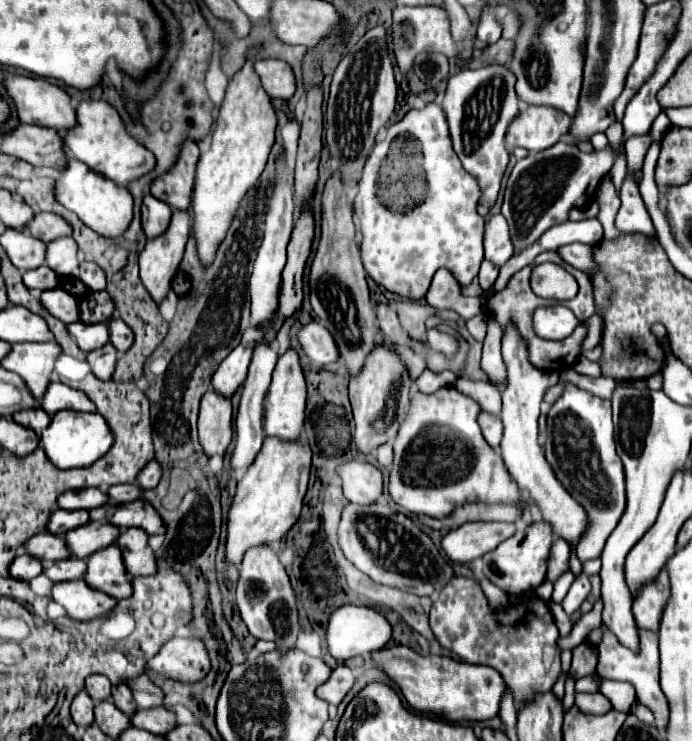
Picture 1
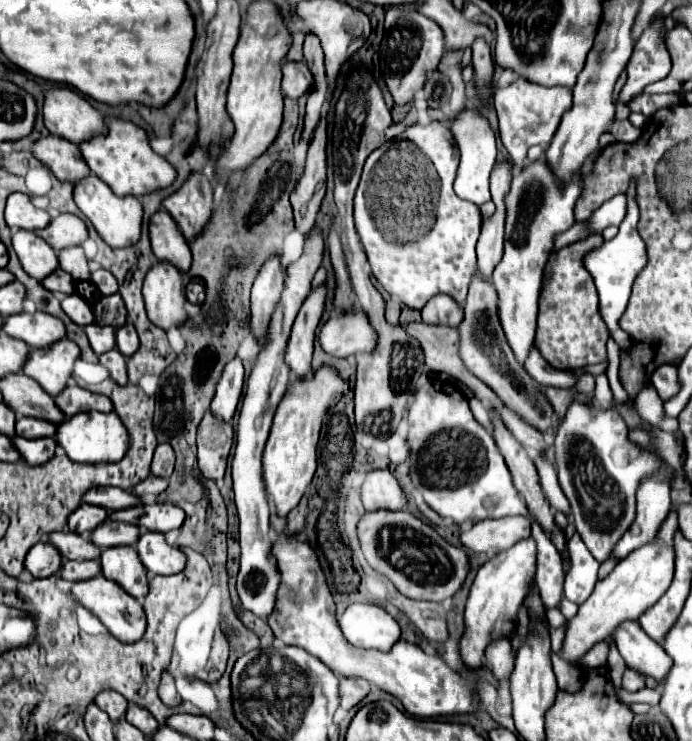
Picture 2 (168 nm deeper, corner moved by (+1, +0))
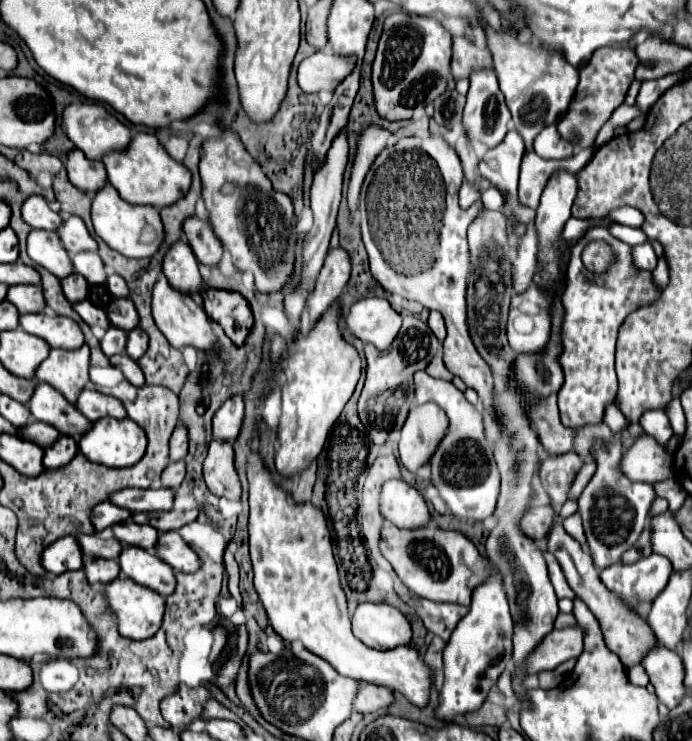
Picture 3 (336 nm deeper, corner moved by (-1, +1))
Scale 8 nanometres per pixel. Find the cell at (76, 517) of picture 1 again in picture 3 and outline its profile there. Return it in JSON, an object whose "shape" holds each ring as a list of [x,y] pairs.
{"shape":[[[100,502],[94,506],[92,510],[92,516],[90,516],[90,522],[94,526],[96,532],[102,532],[104,528],[116,524],[116,522],[122,522],[122,520],[128,520],[132,516],[132,512],[124,510],[124,508],[118,508],[110,502]]]}

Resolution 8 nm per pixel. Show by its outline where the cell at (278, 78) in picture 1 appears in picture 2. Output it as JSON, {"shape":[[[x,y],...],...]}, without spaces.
{"shape":[[[292,61],[292,63],[284,63],[282,65],[282,91],[286,97],[290,99],[298,99],[304,93],[310,91],[312,83],[314,83],[314,75],[310,73],[306,61]]]}

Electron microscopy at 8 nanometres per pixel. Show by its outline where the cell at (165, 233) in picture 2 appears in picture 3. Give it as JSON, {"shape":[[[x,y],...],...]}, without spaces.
{"shape":[[[184,240],[170,246],[162,262],[162,272],[176,290],[188,292],[188,288],[202,288],[198,260]]]}

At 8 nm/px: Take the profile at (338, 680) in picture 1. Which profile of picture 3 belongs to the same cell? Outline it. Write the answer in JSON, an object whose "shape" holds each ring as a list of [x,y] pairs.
{"shape":[[[360,684],[360,690],[356,692],[354,698],[354,710],[360,714],[368,714],[374,712],[378,708],[386,708],[392,704],[392,692],[384,686],[376,686],[376,684]]]}

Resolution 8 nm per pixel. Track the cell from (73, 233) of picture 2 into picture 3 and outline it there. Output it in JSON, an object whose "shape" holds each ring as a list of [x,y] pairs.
{"shape":[[[68,216],[62,222],[62,226],[56,230],[56,234],[70,256],[74,256],[82,250],[96,250],[98,248],[96,240],[90,236],[84,220],[76,218],[76,216]]]}

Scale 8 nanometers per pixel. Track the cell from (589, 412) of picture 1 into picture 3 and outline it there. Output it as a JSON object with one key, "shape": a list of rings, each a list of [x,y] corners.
{"shape":[[[628,428],[614,432],[610,442],[594,440],[592,458],[596,462],[596,472],[586,484],[578,500],[578,514],[582,516],[582,522],[584,522],[584,532],[586,532],[586,540],[590,546],[590,554],[594,558],[594,564],[600,568],[620,562],[620,556],[642,534],[646,520],[650,516],[652,502],[656,500],[654,484],[634,482],[620,470],[620,460],[624,452],[628,450],[624,446],[626,436],[628,436]]]}

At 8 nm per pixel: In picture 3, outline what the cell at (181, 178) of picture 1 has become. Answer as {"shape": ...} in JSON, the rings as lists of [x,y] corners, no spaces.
{"shape":[[[194,214],[194,216],[184,220],[182,230],[184,230],[184,234],[188,238],[188,244],[190,244],[192,252],[196,254],[198,262],[208,264],[208,266],[220,262],[220,258],[222,258],[222,242],[214,234],[210,222],[204,222]]]}

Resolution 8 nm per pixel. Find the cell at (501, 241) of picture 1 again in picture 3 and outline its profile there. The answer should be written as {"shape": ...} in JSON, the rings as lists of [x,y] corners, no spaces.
{"shape":[[[488,188],[484,194],[482,194],[482,202],[484,202],[484,208],[486,210],[500,210],[502,208],[502,196],[496,188]]]}

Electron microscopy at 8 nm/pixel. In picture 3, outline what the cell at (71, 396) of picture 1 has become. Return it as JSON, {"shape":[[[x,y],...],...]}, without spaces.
{"shape":[[[84,388],[80,392],[76,408],[90,422],[96,422],[98,418],[104,418],[104,416],[112,416],[112,418],[118,418],[118,420],[126,418],[126,410],[124,410],[120,400],[116,400],[112,396],[106,396],[106,394],[100,394],[96,390],[88,390],[88,388]]]}

